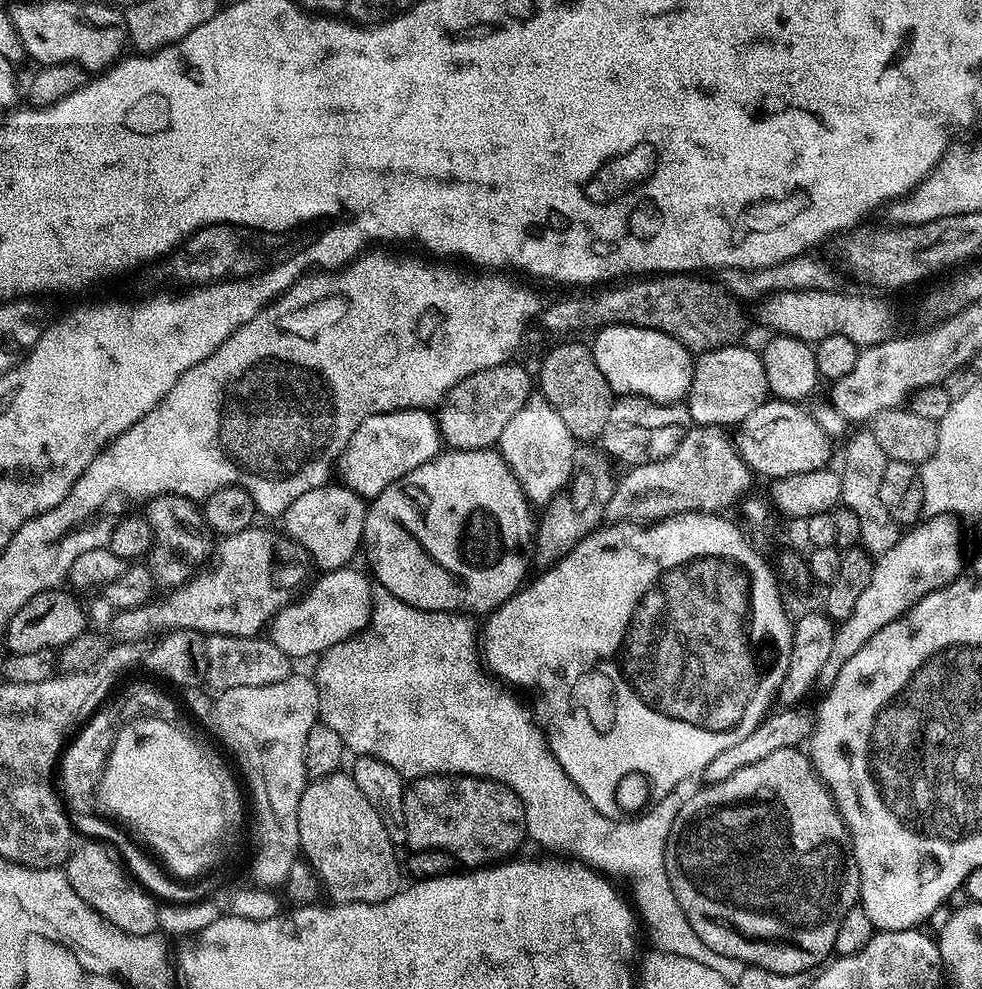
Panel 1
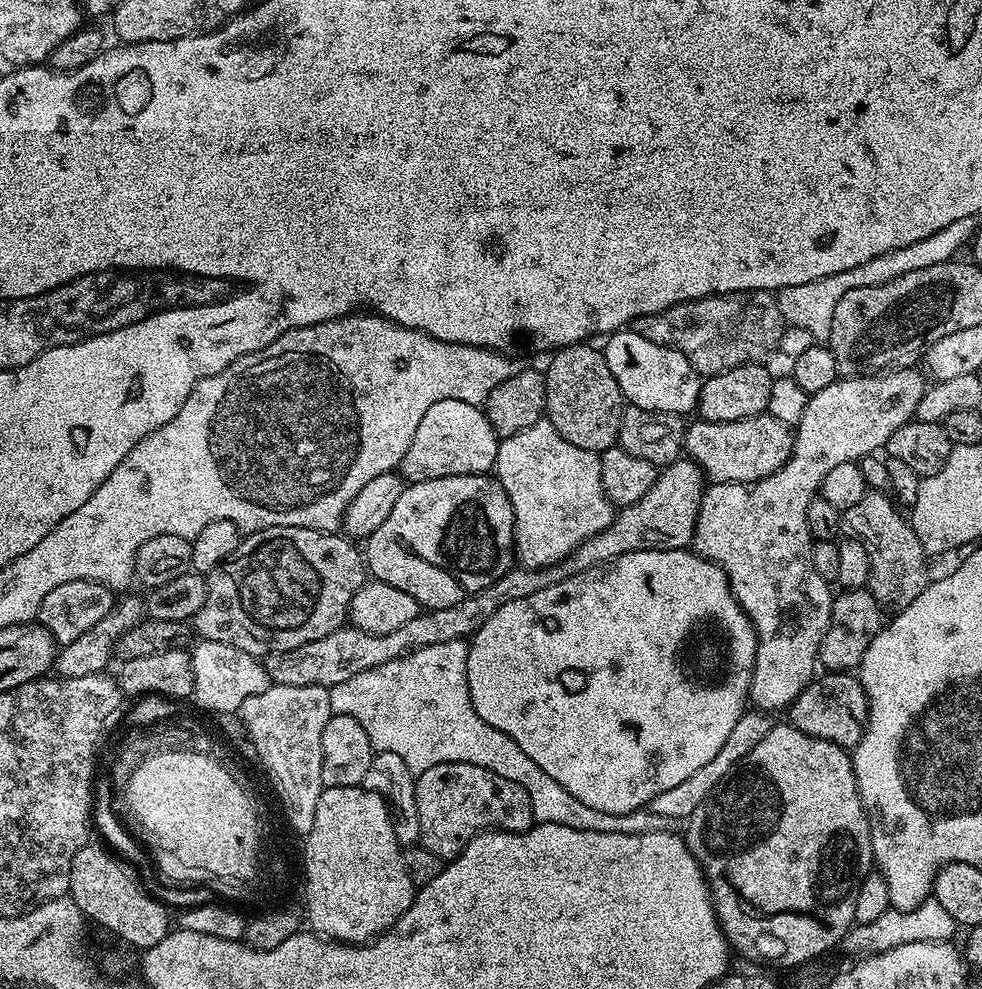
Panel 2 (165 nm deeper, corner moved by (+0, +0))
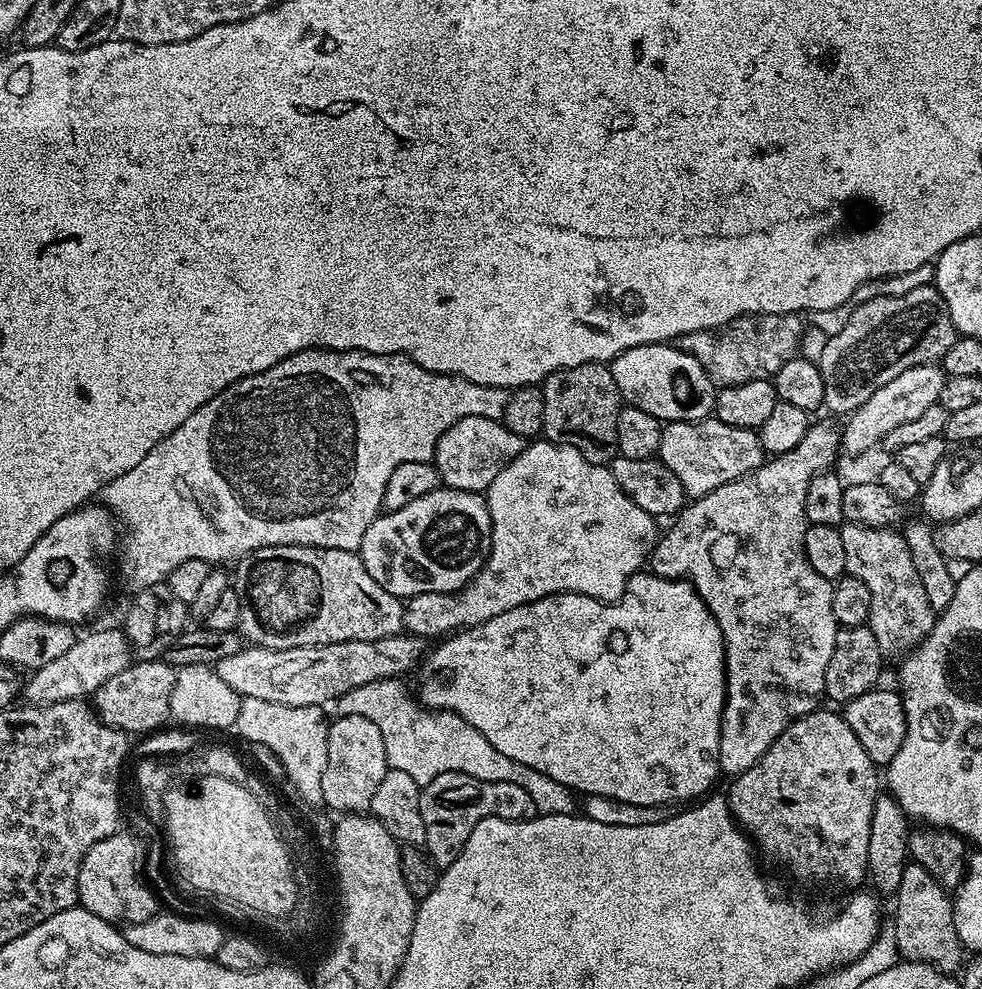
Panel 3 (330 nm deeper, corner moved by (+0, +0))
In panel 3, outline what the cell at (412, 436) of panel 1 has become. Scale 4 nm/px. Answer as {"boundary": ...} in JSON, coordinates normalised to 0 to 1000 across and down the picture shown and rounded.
{"boundary":[[[480,421],[462,427],[450,439],[442,468],[451,492],[471,497],[496,498],[499,487],[534,454],[535,442],[523,439],[508,425]]]}

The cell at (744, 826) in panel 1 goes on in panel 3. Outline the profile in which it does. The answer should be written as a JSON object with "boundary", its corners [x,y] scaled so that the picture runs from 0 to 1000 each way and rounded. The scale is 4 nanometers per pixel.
{"boundary":[[[832,718],[813,726],[803,736],[796,738],[796,742],[784,754],[784,758],[780,758],[780,762],[772,765],[768,775],[764,775],[764,779],[760,779],[755,785],[748,786],[742,792],[745,794],[742,795],[741,801],[739,800],[741,818],[748,825],[751,833],[762,842],[767,854],[775,862],[778,860],[784,869],[799,874],[813,889],[828,890],[831,894],[856,894],[857,897],[864,898],[863,900],[872,900],[879,895],[876,893],[881,893],[884,884],[886,827],[890,827],[890,811],[898,797],[897,786],[895,789],[892,786],[892,781],[894,781],[894,774],[886,766],[886,762],[882,762],[882,758],[878,758],[878,750],[874,750],[874,742],[870,742],[870,738],[866,738],[866,734],[862,734],[858,723],[854,719],[838,720],[838,718]]]}

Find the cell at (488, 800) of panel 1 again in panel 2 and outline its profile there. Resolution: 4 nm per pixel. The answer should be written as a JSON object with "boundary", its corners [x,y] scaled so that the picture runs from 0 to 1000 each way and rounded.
{"boundary":[[[458,770],[438,775],[423,786],[427,856],[449,868],[463,868],[489,842],[498,839],[534,841],[543,836],[540,803],[527,791],[518,791],[491,775]]]}

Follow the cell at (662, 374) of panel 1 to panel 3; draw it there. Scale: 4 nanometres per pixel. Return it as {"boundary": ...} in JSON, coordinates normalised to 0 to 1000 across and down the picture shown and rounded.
{"boundary":[[[683,347],[646,350],[621,365],[625,386],[634,407],[641,413],[658,415],[674,427],[716,425],[726,420],[730,389],[702,356]]]}

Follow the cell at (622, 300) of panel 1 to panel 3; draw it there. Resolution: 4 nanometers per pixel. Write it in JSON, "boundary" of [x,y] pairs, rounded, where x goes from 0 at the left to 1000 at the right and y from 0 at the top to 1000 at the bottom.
{"boundary":[[[810,315],[753,320],[736,332],[693,340],[690,351],[702,356],[730,390],[755,388],[765,384],[786,384],[790,376],[796,374],[796,370],[800,370],[800,366],[808,364],[816,355],[815,339],[819,336],[819,328],[815,324],[818,323]]]}

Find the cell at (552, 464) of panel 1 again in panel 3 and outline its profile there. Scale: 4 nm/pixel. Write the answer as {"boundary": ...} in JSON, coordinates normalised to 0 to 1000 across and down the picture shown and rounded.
{"boundary":[[[546,443],[535,448],[534,454],[527,459],[527,463],[523,463],[517,468],[509,476],[507,483],[503,483],[503,487],[499,487],[495,505],[497,519],[501,525],[501,555],[497,557],[497,562],[493,565],[491,573],[489,573],[489,579],[479,589],[470,593],[464,599],[435,599],[434,601],[414,604],[411,612],[411,633],[419,642],[433,645],[439,645],[439,643],[452,645],[471,636],[487,633],[507,621],[515,621],[515,617],[523,617],[523,613],[532,613],[536,609],[544,609],[548,605],[556,605],[573,599],[593,601],[616,609],[629,607],[640,597],[642,584],[661,569],[664,554],[668,551],[670,545],[670,537],[668,538],[669,523],[658,520],[658,516],[654,516],[654,512],[646,509],[629,491],[629,487],[625,487],[622,472],[601,467],[589,455],[585,455],[585,451],[566,449],[557,443]]]}

